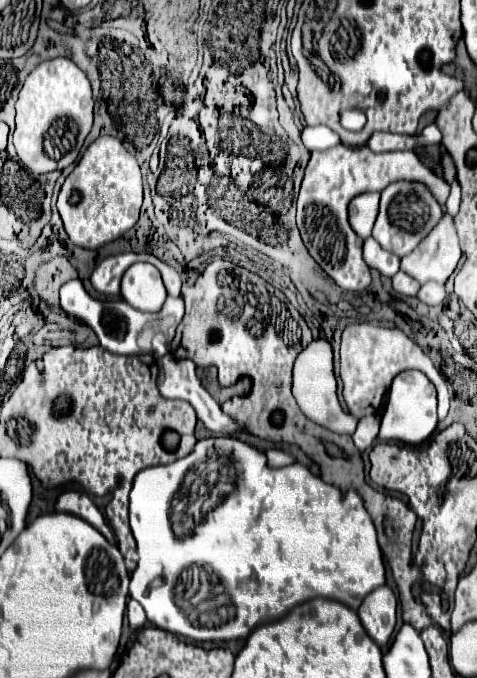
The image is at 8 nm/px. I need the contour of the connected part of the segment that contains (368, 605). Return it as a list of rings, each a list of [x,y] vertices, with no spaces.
[[[382,585],[366,595],[358,609],[358,617],[372,641],[384,647],[396,627],[396,597],[392,589],[388,585]]]

